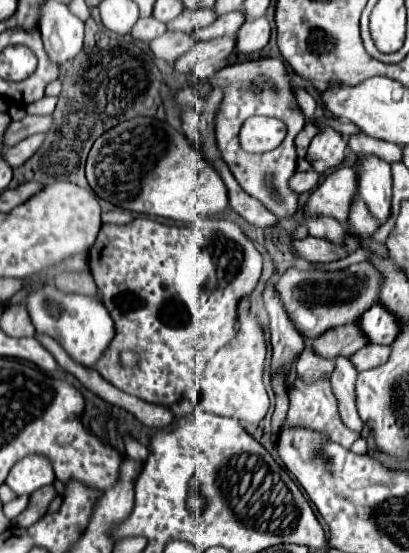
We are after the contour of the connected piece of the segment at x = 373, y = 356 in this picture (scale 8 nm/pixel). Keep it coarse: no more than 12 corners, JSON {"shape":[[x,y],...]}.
{"shape":[[368,345],[350,361],[358,371],[374,369],[390,357],[390,347]]}

